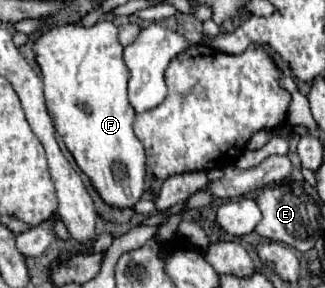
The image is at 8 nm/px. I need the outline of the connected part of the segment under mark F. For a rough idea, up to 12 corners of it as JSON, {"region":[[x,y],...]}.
{"region":[[117,27],[35,41],[49,117],[101,199],[133,209],[133,133]]}

